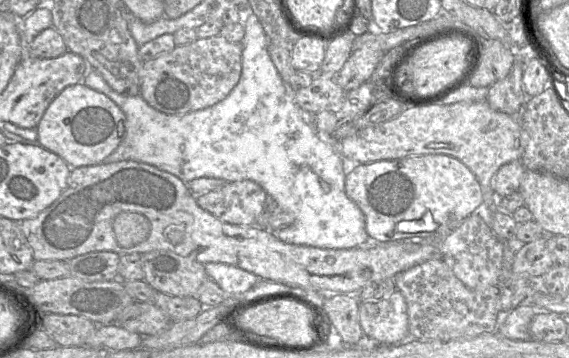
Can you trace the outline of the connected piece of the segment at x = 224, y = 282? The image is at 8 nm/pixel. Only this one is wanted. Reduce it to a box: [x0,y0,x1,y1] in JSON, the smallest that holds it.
[204,263,260,296]

